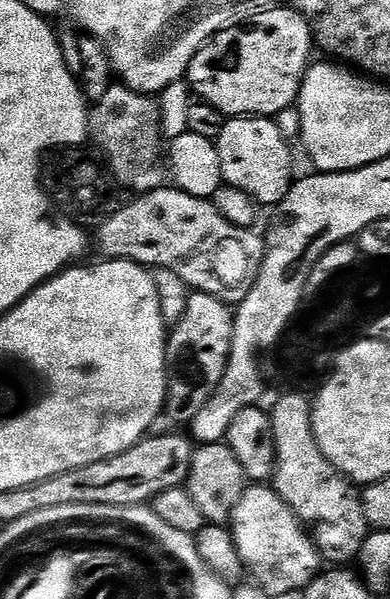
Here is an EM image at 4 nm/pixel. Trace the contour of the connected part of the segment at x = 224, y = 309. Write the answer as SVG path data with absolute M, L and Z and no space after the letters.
M203 292L189 293L187 309L178 324L169 329L166 341L165 419L175 420L182 426L189 425L204 402L212 398L228 366L233 329L234 312L225 300Z

